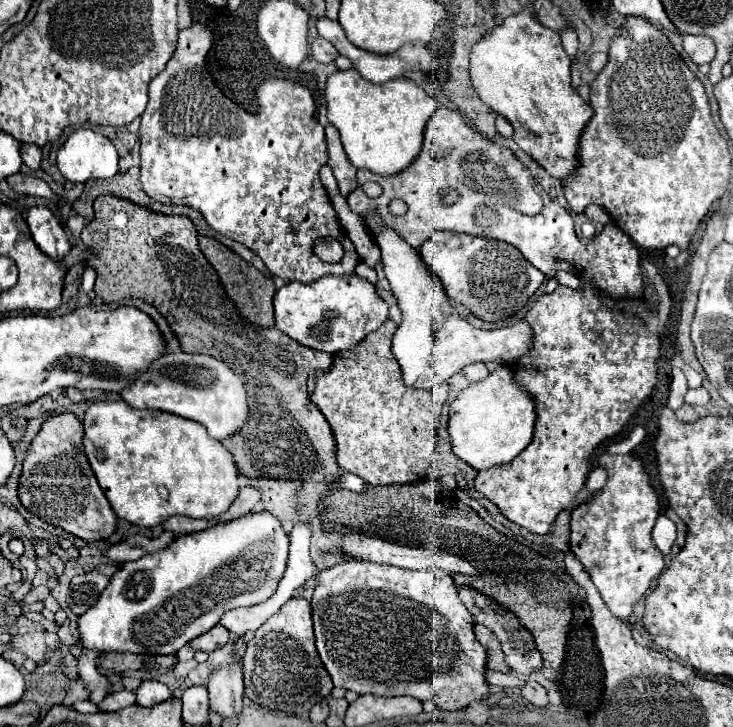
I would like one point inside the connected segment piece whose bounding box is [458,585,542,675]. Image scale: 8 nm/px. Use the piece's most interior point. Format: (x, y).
(519, 646)

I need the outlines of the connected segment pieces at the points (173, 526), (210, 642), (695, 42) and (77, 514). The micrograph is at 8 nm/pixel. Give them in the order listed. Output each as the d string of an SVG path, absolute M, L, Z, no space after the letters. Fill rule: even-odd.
M170 517L164 521L164 529L184 535L184 533L192 533L192 531L204 531L208 527L206 519L190 519L190 517Z
M218 623L216 627L212 627L212 631L206 631L204 635L192 639L188 645L190 645L194 651L206 651L206 653L210 653L210 651L214 651L214 649L226 645L228 641L230 641L228 629Z
M684 35L684 51L696 63L710 63L716 55L716 45L710 37L704 35Z
M60 413L46 419L30 441L22 475L18 481L20 503L38 519L60 527L80 539L100 541L116 531L118 517L102 493L82 447L84 427L72 413Z

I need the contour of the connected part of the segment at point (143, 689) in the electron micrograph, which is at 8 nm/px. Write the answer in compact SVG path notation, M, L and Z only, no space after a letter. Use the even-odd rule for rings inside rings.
M142 681L136 691L136 703L142 707L152 707L156 703L162 703L168 697L172 697L172 693L160 681Z

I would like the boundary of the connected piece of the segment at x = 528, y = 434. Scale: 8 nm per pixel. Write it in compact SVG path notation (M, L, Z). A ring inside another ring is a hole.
M500 365L478 383L470 383L450 405L448 433L452 451L474 469L488 469L512 461L524 451L534 435L536 405L532 395L514 379L510 365Z

